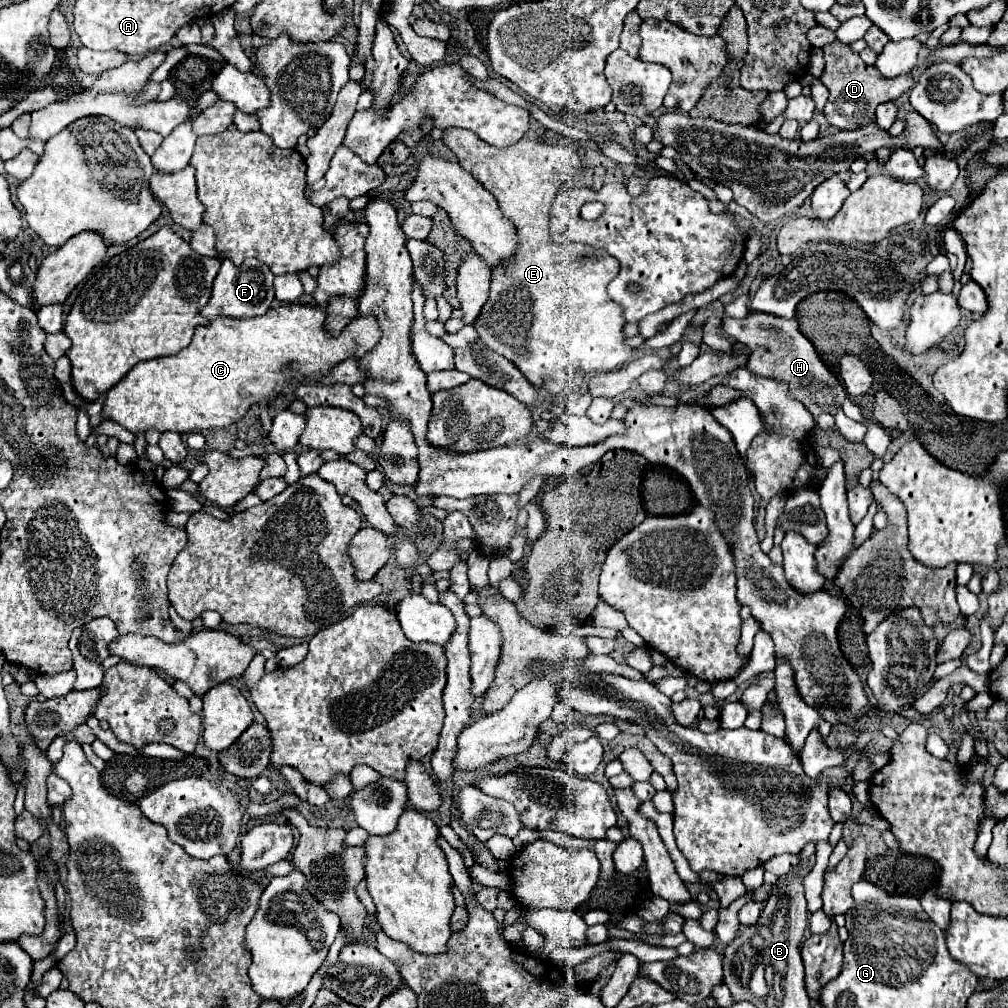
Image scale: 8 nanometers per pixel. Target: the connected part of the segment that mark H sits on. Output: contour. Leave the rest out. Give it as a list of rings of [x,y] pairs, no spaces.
[[[750,312],[742,320],[728,318],[728,316],[722,318],[722,328],[736,342],[750,348],[750,360],[746,364],[746,368],[750,372],[754,372],[756,376],[770,376],[770,378],[786,384],[790,396],[800,400],[814,418],[818,418],[822,412],[836,414],[842,408],[842,404],[848,398],[843,384],[824,366],[824,362],[816,354],[812,342],[804,334],[800,334],[798,322],[794,318],[782,320],[774,314]]]

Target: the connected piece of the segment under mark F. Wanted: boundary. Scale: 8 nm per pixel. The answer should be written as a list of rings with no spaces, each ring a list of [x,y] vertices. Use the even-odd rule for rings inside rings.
[[[228,258],[222,260],[222,268],[214,280],[212,296],[208,304],[202,308],[202,316],[214,320],[216,316],[232,316],[232,318],[252,318],[268,312],[274,304],[274,274],[266,264],[256,258],[244,260],[244,264],[234,266]]]

